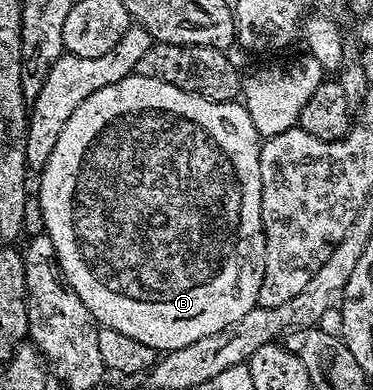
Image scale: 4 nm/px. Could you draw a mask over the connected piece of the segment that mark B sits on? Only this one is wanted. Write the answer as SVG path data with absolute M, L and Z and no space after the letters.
M132 75L121 79L121 83L109 83L109 87L101 87L101 91L93 91L69 120L61 131L57 144L53 146L53 155L49 155L49 163L38 174L39 177L39 209L43 212L42 228L53 239L53 247L57 251L59 266L63 272L63 280L70 285L71 290L89 307L89 311L104 329L121 331L121 335L129 335L129 339L137 339L140 343L149 343L157 351L166 351L185 347L185 343L193 343L205 335L213 335L213 331L221 331L221 327L229 327L229 323L237 323L241 315L249 315L249 311L259 304L259 292L261 291L261 279L265 279L265 235L263 234L263 220L261 219L261 155L259 146L261 138L257 127L253 127L253 119L249 119L249 111L238 100L234 101L210 101L207 97L198 97L189 91L181 91L181 87L173 87L173 83L161 83L161 79L149 79Z

